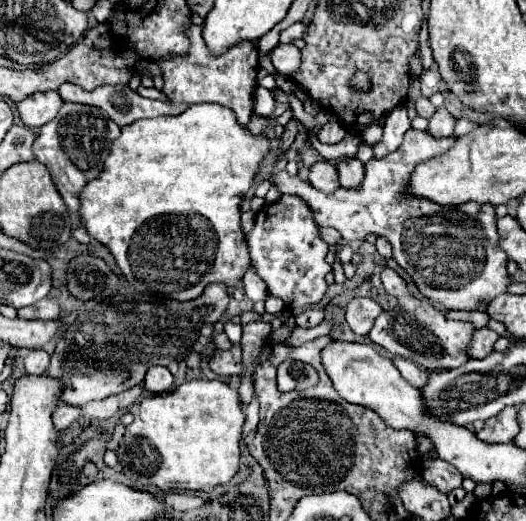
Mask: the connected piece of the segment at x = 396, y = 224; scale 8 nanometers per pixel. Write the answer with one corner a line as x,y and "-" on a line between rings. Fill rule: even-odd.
408,130
396,152
382,160
370,160
364,166
366,174
360,186
338,188
334,194
322,194
300,180
300,176
290,176
288,172
272,174
268,180
280,194
296,194
302,198
314,212
316,224
336,228
346,242
366,240
368,234
384,236
392,246
396,264
408,272
428,300
442,304
446,310
476,310
482,298
492,300
510,286
510,276
506,272
508,258
498,250
494,206
468,202
466,206
444,208
436,202
402,196
414,166
446,152
452,144
454,136
432,138
426,132
-
450,232
456,232
456,236

